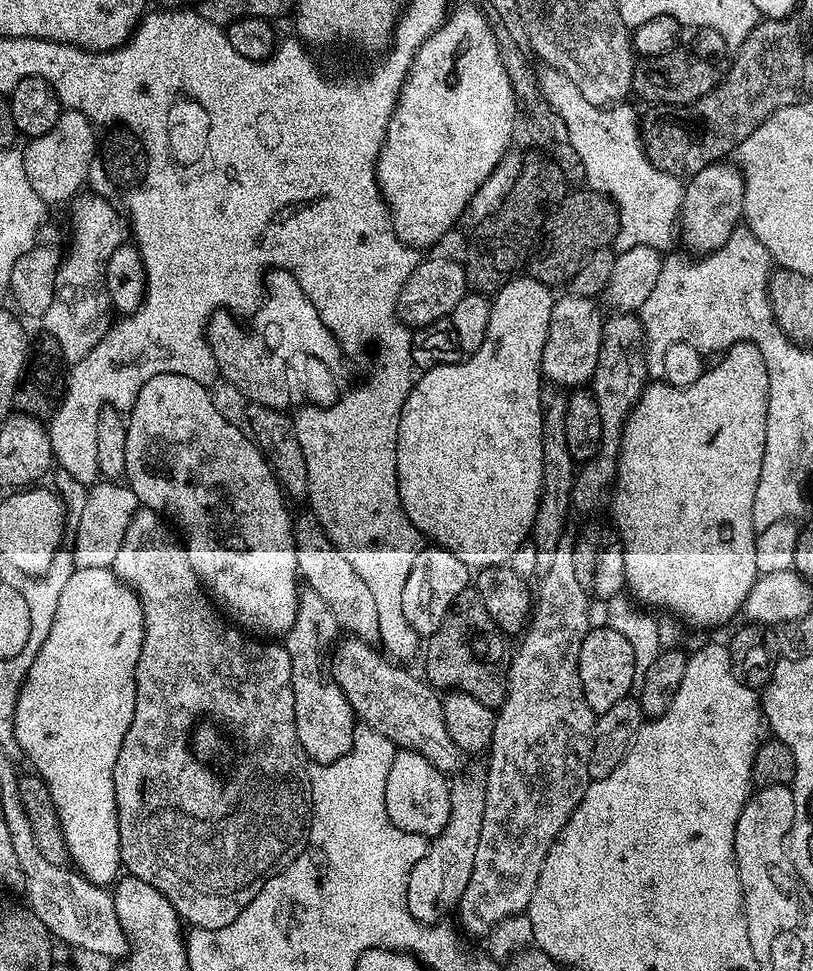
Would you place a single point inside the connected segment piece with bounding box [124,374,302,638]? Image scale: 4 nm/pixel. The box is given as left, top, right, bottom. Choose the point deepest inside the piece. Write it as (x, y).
(184, 459)

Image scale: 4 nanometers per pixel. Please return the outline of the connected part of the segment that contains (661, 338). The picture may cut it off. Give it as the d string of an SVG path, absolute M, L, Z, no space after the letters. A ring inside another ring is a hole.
M737 226L730 238L726 238L726 242L718 250L701 255L699 258L688 256L670 256L663 257L664 265L658 274L658 282L654 286L654 290L650 290L650 294L646 298L646 302L642 302L638 313L640 320L644 323L644 334L649 340L656 340L656 344L668 344L668 340L678 340L688 342L694 346L698 353L716 352L715 354L723 353L725 350L732 347L733 344L747 342L758 346L758 350L762 350L762 356L772 356L772 336L785 336L784 331L780 328L774 316L772 309L772 301L768 299L768 282L774 272L774 261L770 253L767 252L766 246L758 240L747 226Z

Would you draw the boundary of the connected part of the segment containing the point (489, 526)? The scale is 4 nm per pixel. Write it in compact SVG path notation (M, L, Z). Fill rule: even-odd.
M527 274L517 275L500 287L500 291L491 297L490 326L486 330L486 338L482 338L482 346L467 358L456 364L439 364L427 369L424 376L413 383L410 394L402 406L402 414L398 422L398 442L396 443L396 485L402 506L413 526L419 530L421 537L430 539L439 547L450 550L454 558L462 558L469 569L479 570L508 564L512 555L524 540L529 539L534 526L534 514L538 510L540 491L542 490L542 418L544 417L545 397L540 397L542 385L542 361L546 334L550 330L550 314L554 292L549 285Z

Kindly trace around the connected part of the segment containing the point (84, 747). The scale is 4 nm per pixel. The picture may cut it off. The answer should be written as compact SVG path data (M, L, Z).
M111 567L75 569L70 574L66 587L62 590L62 595L58 597L58 610L54 610L54 626L50 626L50 634L46 634L46 642L42 642L42 650L38 652L38 658L34 658L34 666L30 666L30 674L24 679L14 714L14 732L18 738L18 746L22 746L27 763L30 762L36 767L33 768L35 775L42 777L50 790L50 798L54 798L54 806L58 810L58 818L66 838L71 863L75 865L81 876L101 886L111 885L122 872L120 839L118 838L118 806L114 794L114 762L118 762L118 750L122 750L126 730L130 730L130 718L134 718L136 667L138 666L138 654L142 654L143 641L144 615L136 591L130 585L123 584Z

